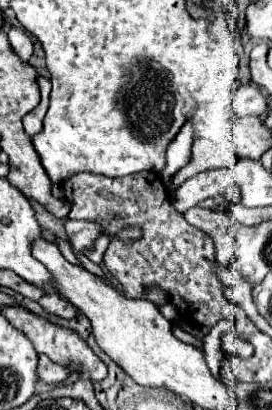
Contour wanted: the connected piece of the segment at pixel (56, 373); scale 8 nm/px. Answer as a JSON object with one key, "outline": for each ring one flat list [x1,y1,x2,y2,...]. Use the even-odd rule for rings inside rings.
{"outline":[[40,355,38,361,38,377,48,383,48,385,60,385,66,381,66,377,70,375,68,367,60,367,58,363,52,363,52,359,48,359,46,355]]}

